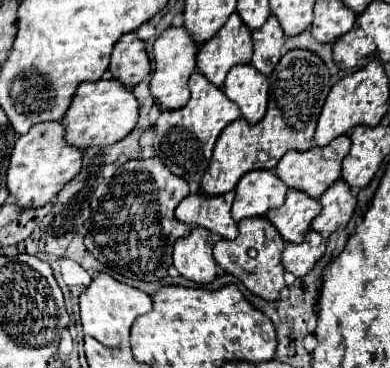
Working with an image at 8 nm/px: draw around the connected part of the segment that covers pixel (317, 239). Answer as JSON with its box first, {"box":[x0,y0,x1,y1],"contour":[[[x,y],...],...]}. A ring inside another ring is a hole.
{"box":[281,230,327,278],"contour":[[[309,230],[301,244],[285,244],[281,262],[287,272],[301,278],[323,256],[325,246],[327,246],[327,242],[321,238],[321,234],[317,234],[315,230]]]}

